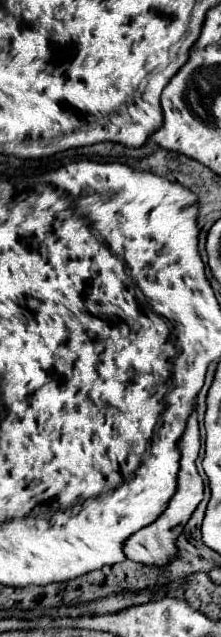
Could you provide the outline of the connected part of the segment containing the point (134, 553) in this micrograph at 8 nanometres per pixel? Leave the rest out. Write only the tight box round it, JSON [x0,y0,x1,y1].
[124,413,202,567]

